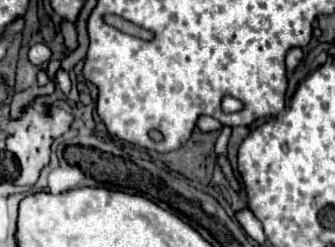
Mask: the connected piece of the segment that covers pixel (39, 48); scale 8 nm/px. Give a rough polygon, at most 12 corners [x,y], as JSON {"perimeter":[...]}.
{"perimeter":[[44,43],[33,45],[28,52],[37,67],[48,62],[51,50]]}

